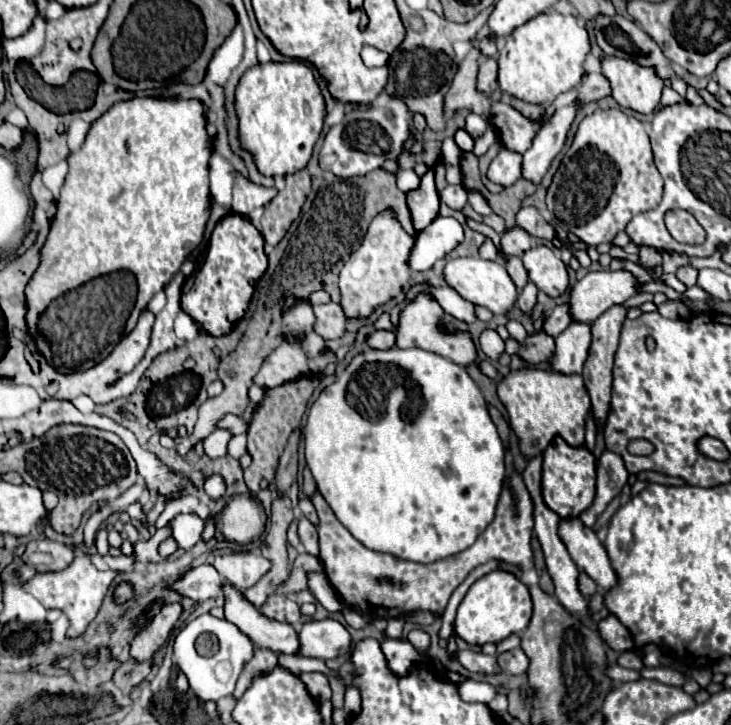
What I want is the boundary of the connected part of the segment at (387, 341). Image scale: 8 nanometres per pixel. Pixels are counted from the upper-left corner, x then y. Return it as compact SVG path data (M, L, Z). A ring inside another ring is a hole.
M374 330L366 340L370 348L378 348L378 350L388 350L394 346L394 342L396 342L396 336L394 332L388 332L388 330Z

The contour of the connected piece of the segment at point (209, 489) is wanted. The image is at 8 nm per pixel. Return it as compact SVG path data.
M207 477L204 482L204 492L212 498L212 500L218 500L224 492L226 492L226 484L223 480L214 480L212 477Z

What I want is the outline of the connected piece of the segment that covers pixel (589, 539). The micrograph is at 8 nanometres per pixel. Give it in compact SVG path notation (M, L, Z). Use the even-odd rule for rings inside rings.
M560 518L558 536L562 538L576 566L584 570L602 590L608 590L616 584L616 574L610 566L610 560L602 542L596 538L592 528L582 524L580 518L574 518L574 520Z

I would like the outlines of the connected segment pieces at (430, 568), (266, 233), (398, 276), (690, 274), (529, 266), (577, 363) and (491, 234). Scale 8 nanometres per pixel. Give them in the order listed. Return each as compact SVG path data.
M512 472L512 476L506 478L506 486L500 494L498 508L494 520L488 524L488 528L478 536L478 540L448 558L436 560L434 564L414 564L412 560L398 560L398 556L382 554L376 550L366 548L362 542L358 542L348 528L334 516L326 500L320 492L314 492L310 496L316 512L318 512L318 534L320 534L320 562L324 566L324 572L336 592L340 594L342 602L346 606L358 608L366 616L382 616L382 618L400 618L402 614L414 612L414 610L426 610L432 614L442 614L446 610L446 604L456 590L456 586L468 576L470 570L476 566L496 558L502 562L510 562L520 566L522 570L532 568L532 550L530 550L530 538L532 538L532 500L528 496L528 490L522 482L520 472Z
M300 170L292 176L286 176L286 186L280 190L272 202L266 204L262 216L262 236L268 246L276 246L290 224L300 216L300 208L310 192L310 174L308 170Z
M378 212L360 244L360 248L350 256L350 260L340 270L340 290L342 290L342 308L348 318L366 318L376 306L394 298L410 280L408 256L414 246L414 236L410 236L398 220L394 220L394 212Z
M682 266L682 268L678 268L678 272L676 272L676 278L684 284L684 286L694 286L696 284L696 276L698 276L698 272L692 268L692 266Z
M536 246L522 256L528 278L548 296L560 296L568 288L568 272L564 262L548 248Z
M570 324L554 338L554 354L548 360L552 372L582 374L590 348L590 324Z
M466 218L466 224L471 229L476 230L476 231L484 234L485 236L489 237L493 241L496 248L498 250L500 250L501 238L491 227L487 226L484 223L476 222L470 218Z

